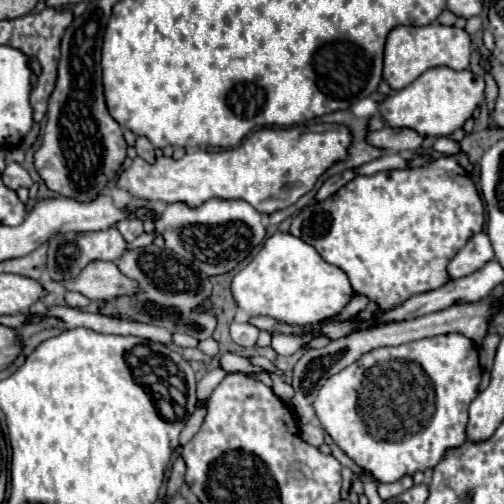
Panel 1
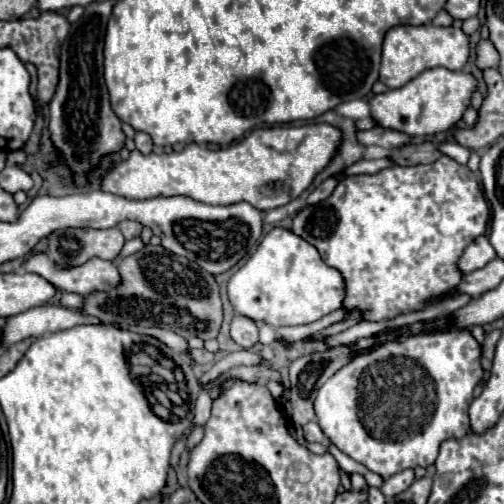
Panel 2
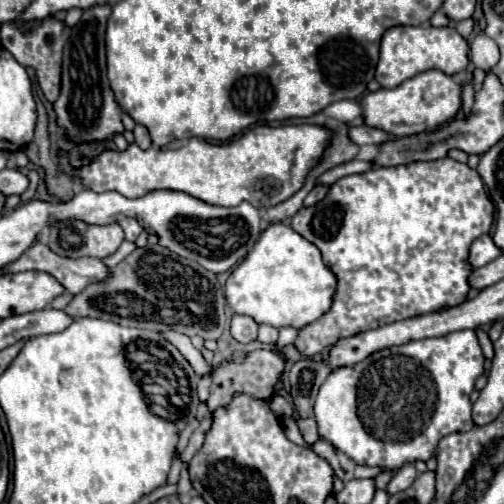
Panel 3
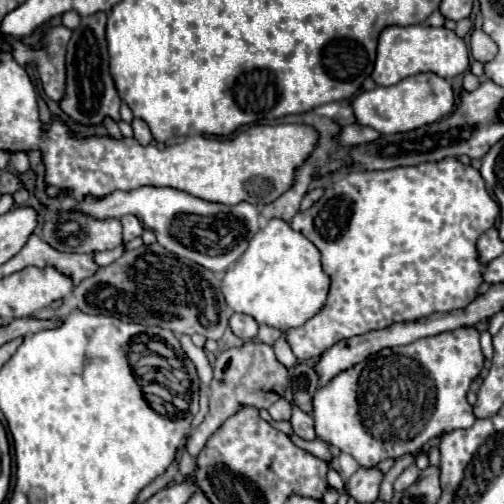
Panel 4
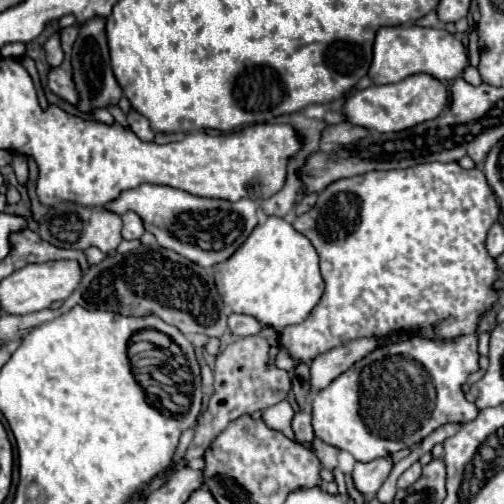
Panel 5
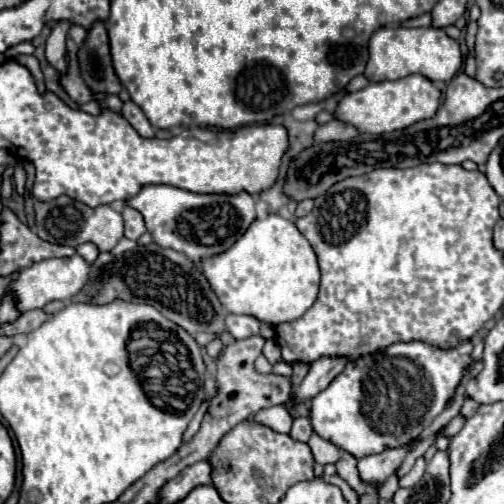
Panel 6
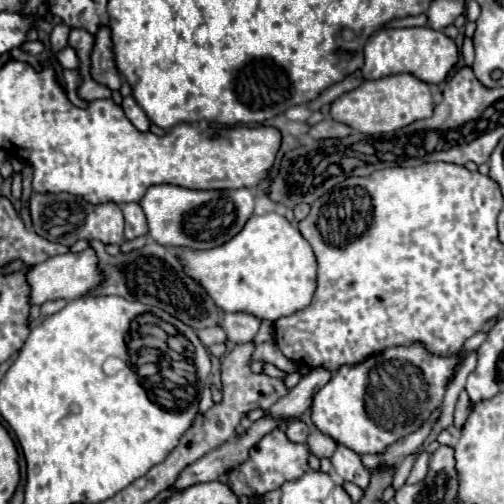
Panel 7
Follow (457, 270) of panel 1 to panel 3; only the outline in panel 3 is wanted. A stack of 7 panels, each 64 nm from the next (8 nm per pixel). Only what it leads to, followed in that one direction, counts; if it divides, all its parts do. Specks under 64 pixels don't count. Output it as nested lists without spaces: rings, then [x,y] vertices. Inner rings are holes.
[[[484,234],[484,236],[480,236],[480,238],[476,238],[472,242],[472,248],[470,248],[470,264],[474,268],[480,268],[480,266],[492,262],[494,258],[498,258],[500,254],[502,252],[500,252],[500,248],[496,248],[492,236],[490,234]]]

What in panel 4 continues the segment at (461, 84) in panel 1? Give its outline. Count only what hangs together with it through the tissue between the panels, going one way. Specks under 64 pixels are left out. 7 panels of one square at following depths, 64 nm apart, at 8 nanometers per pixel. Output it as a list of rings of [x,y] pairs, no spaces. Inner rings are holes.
[[[426,72],[408,76],[394,86],[376,86],[374,90],[364,90],[354,96],[350,106],[358,124],[370,126],[380,134],[396,134],[432,124],[442,116],[448,116],[454,110],[454,96],[448,80]]]

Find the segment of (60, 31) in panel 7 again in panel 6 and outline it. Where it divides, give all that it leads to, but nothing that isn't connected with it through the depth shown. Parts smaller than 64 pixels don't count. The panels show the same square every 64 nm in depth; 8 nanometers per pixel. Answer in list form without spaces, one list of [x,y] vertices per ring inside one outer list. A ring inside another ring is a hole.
[[[66,20],[58,22],[48,36],[45,45],[45,56],[48,62],[59,72],[64,74],[67,69],[66,54],[66,34],[68,34],[70,24]]]

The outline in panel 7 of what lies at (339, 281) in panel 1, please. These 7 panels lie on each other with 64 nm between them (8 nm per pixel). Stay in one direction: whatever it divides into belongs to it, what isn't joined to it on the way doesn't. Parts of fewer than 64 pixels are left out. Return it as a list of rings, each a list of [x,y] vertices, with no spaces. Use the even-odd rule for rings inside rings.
[[[268,212],[268,214],[262,214],[262,216],[258,216],[258,214],[250,216],[248,224],[244,224],[244,228],[232,240],[228,240],[228,244],[222,244],[220,248],[210,248],[208,252],[192,252],[192,248],[176,248],[176,258],[182,262],[184,274],[186,276],[192,276],[192,280],[196,280],[208,292],[208,296],[212,296],[212,300],[216,300],[216,306],[220,310],[224,310],[224,312],[248,312],[248,314],[254,314],[260,320],[274,322],[274,320],[278,320],[282,316],[290,316],[290,314],[302,310],[302,308],[306,308],[310,304],[312,294],[314,294],[314,288],[316,288],[316,258],[312,254],[310,244],[304,240],[304,236],[300,234],[300,230],[294,224],[290,224],[284,216],[280,216],[276,212]]]

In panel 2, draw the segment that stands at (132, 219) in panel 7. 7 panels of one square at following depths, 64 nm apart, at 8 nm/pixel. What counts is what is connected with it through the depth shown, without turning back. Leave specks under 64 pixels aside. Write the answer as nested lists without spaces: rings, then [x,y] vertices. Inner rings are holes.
[[[124,220],[124,222],[118,224],[118,228],[122,230],[122,234],[124,234],[126,240],[138,238],[140,232],[142,232],[142,224],[138,224],[138,222],[134,222],[134,220]]]

